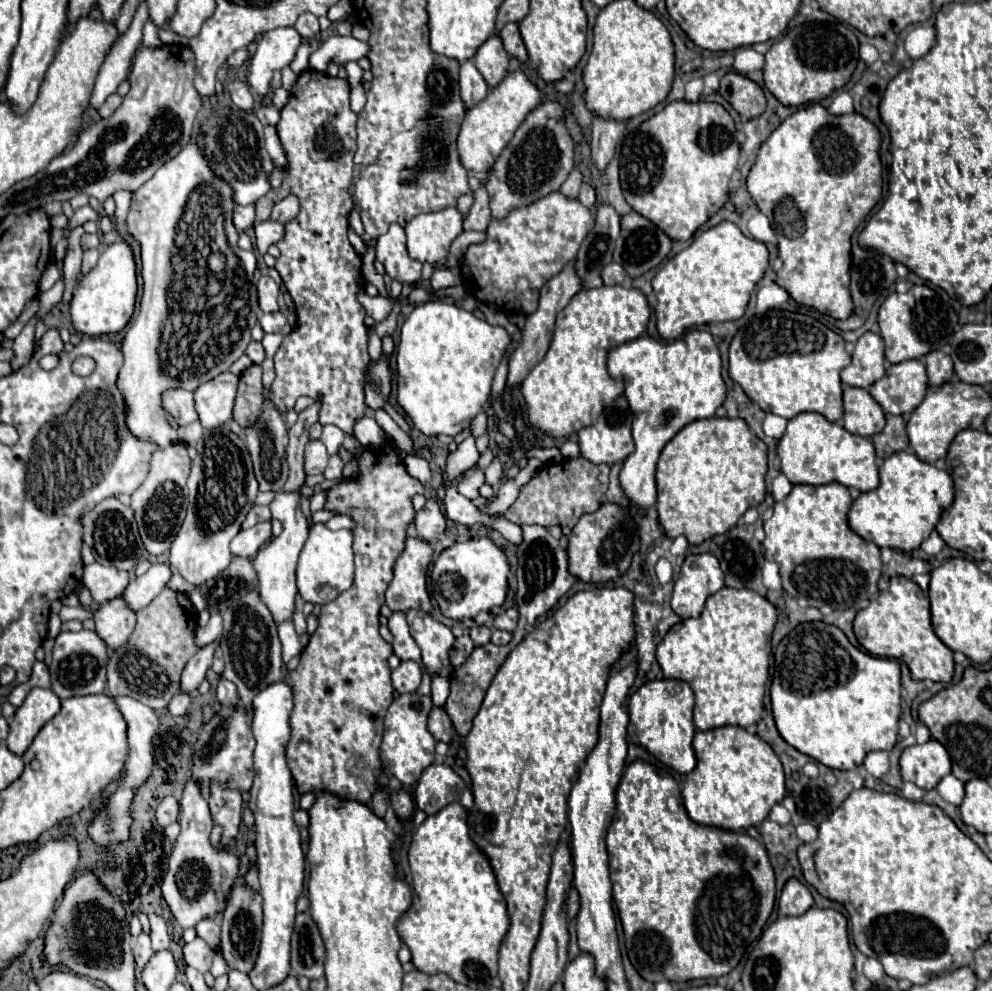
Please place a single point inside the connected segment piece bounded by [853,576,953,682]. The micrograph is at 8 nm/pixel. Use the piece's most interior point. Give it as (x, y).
(897, 624)

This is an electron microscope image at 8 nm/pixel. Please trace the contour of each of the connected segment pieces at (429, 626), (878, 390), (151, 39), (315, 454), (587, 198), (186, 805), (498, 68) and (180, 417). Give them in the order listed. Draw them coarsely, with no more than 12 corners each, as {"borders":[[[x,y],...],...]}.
{"borders":[[[409,610],[411,636],[429,676],[451,674],[455,636],[431,614]],[[921,360],[893,364],[869,394],[887,414],[913,412],[927,390]],[[151,20],[143,28],[145,48],[159,48],[163,42],[159,40],[159,28]],[[319,440],[305,446],[305,474],[321,474],[329,454]],[[583,184],[577,200],[591,208],[595,204],[595,190]],[[187,782],[161,884],[181,928],[225,910],[237,858]],[[493,34],[475,54],[489,88],[507,72],[507,52]],[[169,388],[163,408],[179,426],[197,420],[193,392]]]}

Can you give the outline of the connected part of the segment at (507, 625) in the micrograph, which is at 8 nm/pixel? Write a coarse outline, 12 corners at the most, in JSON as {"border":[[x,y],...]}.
{"border":[[515,608],[495,618],[495,628],[513,632],[519,618]]}

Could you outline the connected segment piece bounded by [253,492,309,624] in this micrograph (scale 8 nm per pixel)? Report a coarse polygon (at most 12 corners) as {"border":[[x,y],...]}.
{"border":[[299,492],[269,504],[283,532],[257,552],[261,600],[293,620],[295,568],[309,528]]}

